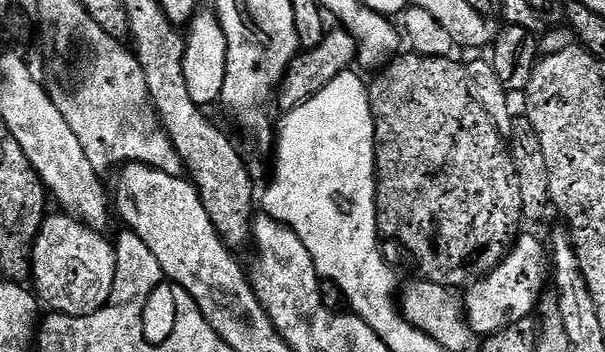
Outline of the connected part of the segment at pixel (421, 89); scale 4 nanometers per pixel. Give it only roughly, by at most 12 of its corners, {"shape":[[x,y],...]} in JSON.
{"shape":[[463,62],[368,85],[378,232],[469,286],[523,224]]}

